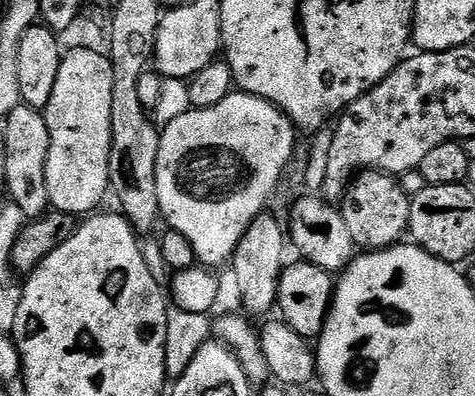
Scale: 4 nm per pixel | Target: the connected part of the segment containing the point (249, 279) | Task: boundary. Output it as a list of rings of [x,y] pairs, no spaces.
[[[269,211],[262,212],[251,223],[247,233],[240,239],[231,260],[231,268],[235,271],[240,283],[242,310],[251,317],[265,314],[268,316],[274,310],[277,302],[278,281],[285,268],[283,259],[285,245],[287,247],[287,235],[284,226],[282,229],[276,217],[270,213]]]

